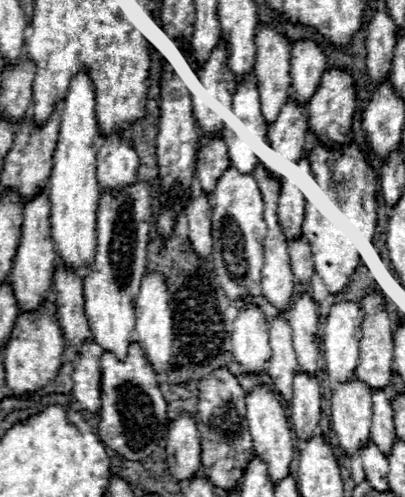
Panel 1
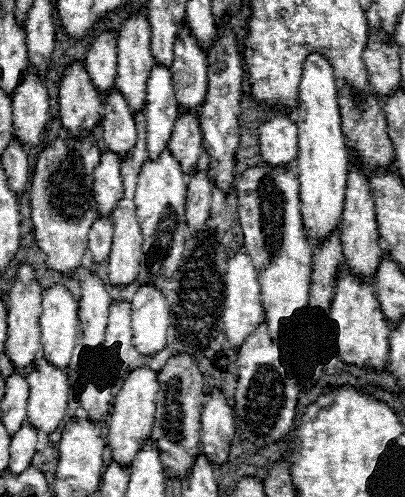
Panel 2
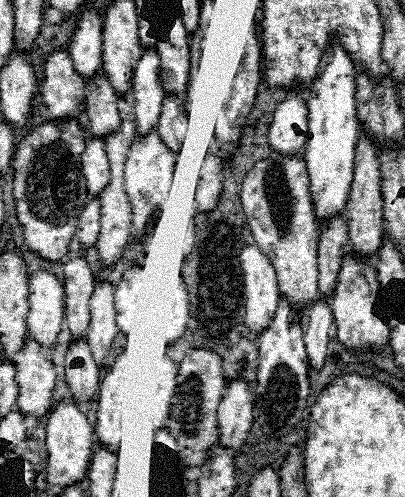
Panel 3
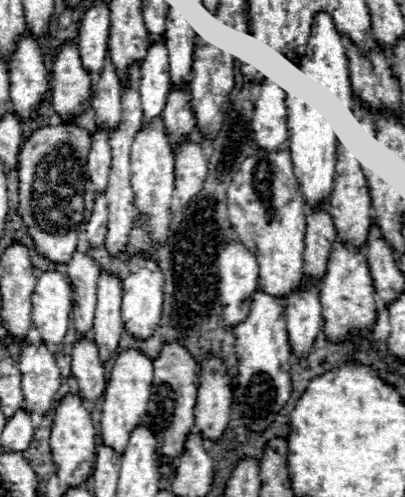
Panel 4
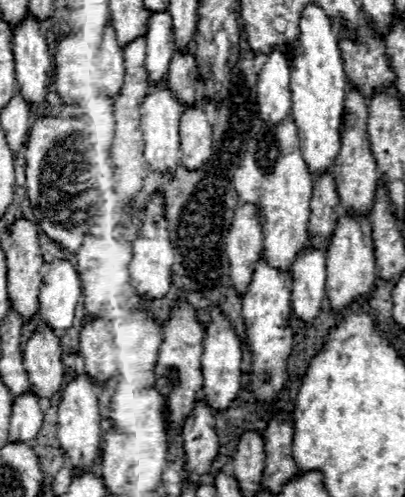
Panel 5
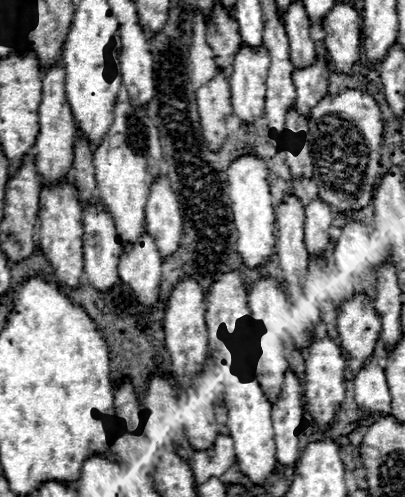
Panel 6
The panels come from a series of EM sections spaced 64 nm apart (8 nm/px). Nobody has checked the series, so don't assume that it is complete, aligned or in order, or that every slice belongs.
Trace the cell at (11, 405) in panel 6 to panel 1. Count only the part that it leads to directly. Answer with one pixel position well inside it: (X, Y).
(42, 490)

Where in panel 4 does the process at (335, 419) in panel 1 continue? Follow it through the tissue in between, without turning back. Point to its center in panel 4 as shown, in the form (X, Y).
(41, 382)

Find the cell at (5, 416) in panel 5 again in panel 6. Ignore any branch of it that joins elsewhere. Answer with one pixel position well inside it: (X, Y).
(404, 372)

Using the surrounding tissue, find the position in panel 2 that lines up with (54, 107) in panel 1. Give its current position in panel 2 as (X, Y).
(344, 102)

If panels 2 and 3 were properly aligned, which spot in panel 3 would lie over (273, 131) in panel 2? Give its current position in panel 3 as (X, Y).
(284, 133)

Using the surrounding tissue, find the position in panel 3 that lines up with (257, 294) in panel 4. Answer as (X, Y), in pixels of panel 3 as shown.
(277, 288)

